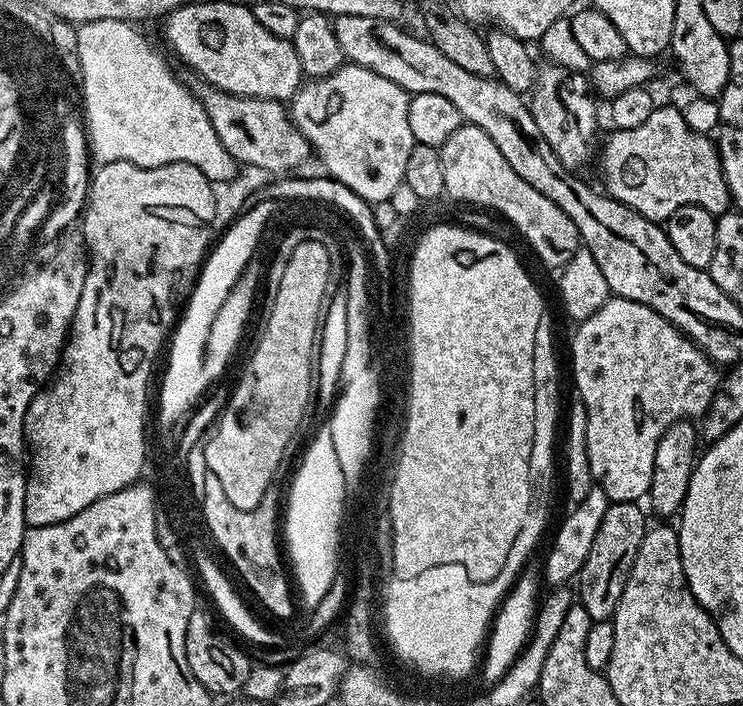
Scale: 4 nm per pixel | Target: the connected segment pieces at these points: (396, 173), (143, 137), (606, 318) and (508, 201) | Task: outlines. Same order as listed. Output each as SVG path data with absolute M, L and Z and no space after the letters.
M345 62L336 72L320 79L309 79L299 88L290 101L290 115L296 129L311 144L313 153L317 157L320 155L323 171L375 206L391 200L394 190L404 182L406 158L410 158L414 143L408 117L409 99L409 93L390 82L390 78L382 78L382 74L374 74L374 70Z
M98 20L96 22L86 22L76 28L78 40L78 58L81 62L81 78L83 91L83 119L86 121L87 146L90 149L90 156L97 165L109 164L110 162L130 162L143 168L157 168L166 166L174 162L182 162L202 170L202 174L207 180L219 182L219 180L232 180L236 176L238 161L228 153L226 146L218 142L218 134L214 134L214 126L210 126L210 118L206 110L200 105L200 101L192 94L192 89L187 83L183 84L174 73L168 69L163 58L148 45L143 34L139 32L139 27L133 26L127 20Z
M612 296L602 307L594 310L594 314L590 314L590 318L579 321L575 328L576 333L572 336L572 376L576 379L577 390L580 391L579 403L584 405L586 414L586 450L590 462L590 474L598 487L608 495L611 503L630 504L643 501L650 490L650 478L654 474L654 450L658 450L658 442L662 438L662 434L666 434L666 430L670 430L670 426L674 426L674 422L679 420L695 421L697 418L703 417L715 392L719 390L722 379L721 369L689 336L683 336L669 320L662 318L662 314L650 310L650 306L642 306L642 302L634 302L621 296Z
M467 122L461 123L460 128L454 130L450 138L446 138L446 142L440 145L439 150L442 158L442 174L446 174L445 193L464 204L481 204L484 208L493 208L494 211L501 212L524 235L525 242L536 251L537 258L546 267L553 270L565 268L570 258L574 258L574 254L581 251L580 235L574 222L570 222L570 218L566 218L566 214L562 214L562 210L558 210L558 206L550 202L550 198L538 194L538 190L534 190L530 182L522 182L522 178L518 178L518 174L510 170L510 162L502 158L498 146L494 146L494 141L490 139L490 134L486 134L486 130L478 130L478 126Z

